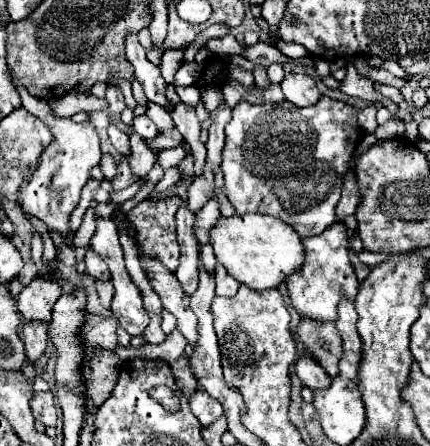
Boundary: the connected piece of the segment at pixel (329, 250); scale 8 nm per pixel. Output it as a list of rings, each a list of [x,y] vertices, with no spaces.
[[[335,222],[323,234],[303,238],[305,244],[305,264],[299,274],[287,278],[289,298],[293,308],[303,316],[317,322],[337,322],[337,306],[341,298],[355,300],[359,292],[359,280],[355,268],[347,258],[347,228],[343,222]]]

